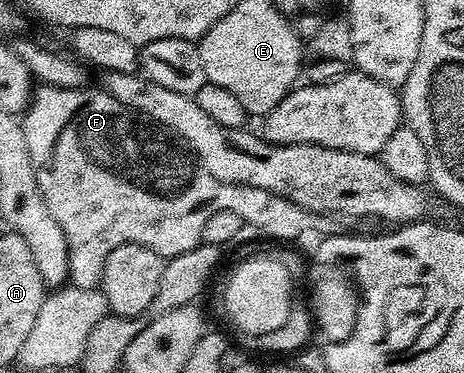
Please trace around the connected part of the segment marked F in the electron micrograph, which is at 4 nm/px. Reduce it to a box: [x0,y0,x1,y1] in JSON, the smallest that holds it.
[22,86,244,289]

